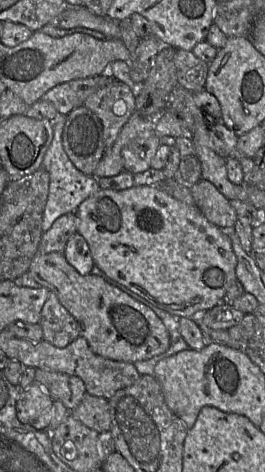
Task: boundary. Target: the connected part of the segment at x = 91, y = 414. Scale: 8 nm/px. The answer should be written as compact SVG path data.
M86 393L77 407L70 411L70 414L98 433L110 431L111 415L106 398Z

